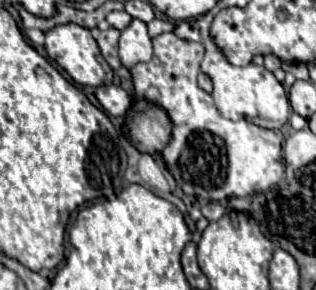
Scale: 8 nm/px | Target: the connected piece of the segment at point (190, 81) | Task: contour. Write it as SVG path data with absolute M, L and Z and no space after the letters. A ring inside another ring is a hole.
M162 33L154 37L152 45L154 45L154 57L148 63L138 63L136 67L132 67L130 73L132 73L136 95L154 105L160 105L172 121L172 139L162 149L162 157L168 165L168 171L174 175L178 187L186 195L204 197L212 201L224 201L228 197L246 197L250 193L266 191L268 187L284 179L282 147L280 147L282 133L278 129L262 129L246 119L230 121L230 119L220 117L210 93L198 87L198 81L196 81L198 63L202 61L204 47L200 43L182 41L174 33Z

